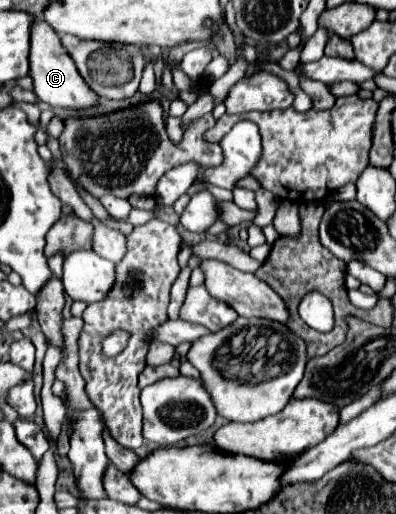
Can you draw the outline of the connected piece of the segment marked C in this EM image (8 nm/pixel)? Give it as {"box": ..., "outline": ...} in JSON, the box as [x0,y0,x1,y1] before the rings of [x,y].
{"box":[29,16,97,108],"outline":[[[37,16],[33,20],[33,26],[29,30],[31,46],[29,46],[29,76],[33,78],[33,92],[37,98],[47,102],[53,108],[85,108],[95,104],[97,96],[91,92],[91,88],[83,82],[79,76],[71,56],[61,48],[59,36],[53,32],[53,28],[43,20],[43,16]]]}

